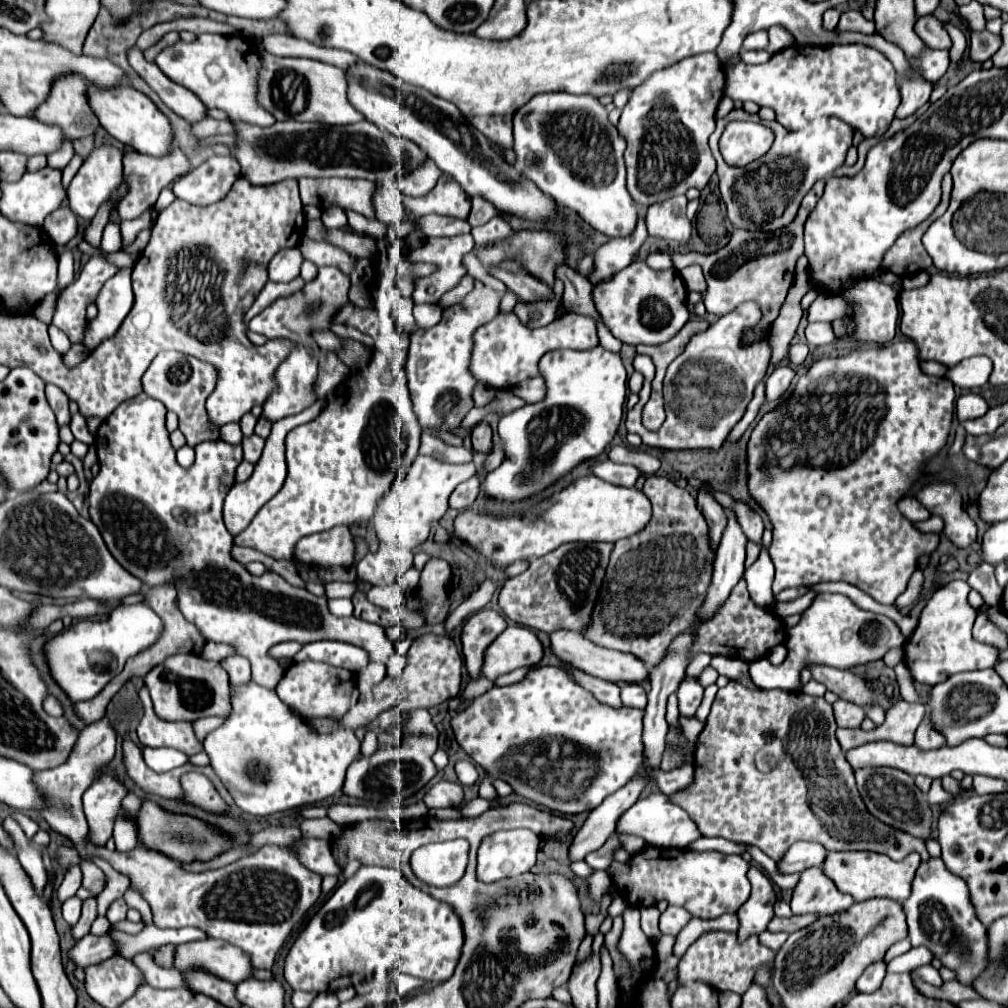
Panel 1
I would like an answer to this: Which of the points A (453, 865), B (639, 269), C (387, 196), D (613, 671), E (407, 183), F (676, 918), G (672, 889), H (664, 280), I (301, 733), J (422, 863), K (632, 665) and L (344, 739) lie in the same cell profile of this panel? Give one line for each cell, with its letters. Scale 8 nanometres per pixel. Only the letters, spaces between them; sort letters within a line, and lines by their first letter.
A J
B H
C
D K
E
F
G
I L

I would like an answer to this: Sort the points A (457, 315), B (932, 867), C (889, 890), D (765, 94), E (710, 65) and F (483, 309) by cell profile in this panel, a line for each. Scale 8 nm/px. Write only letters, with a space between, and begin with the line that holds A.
A F
B
C
D
E

